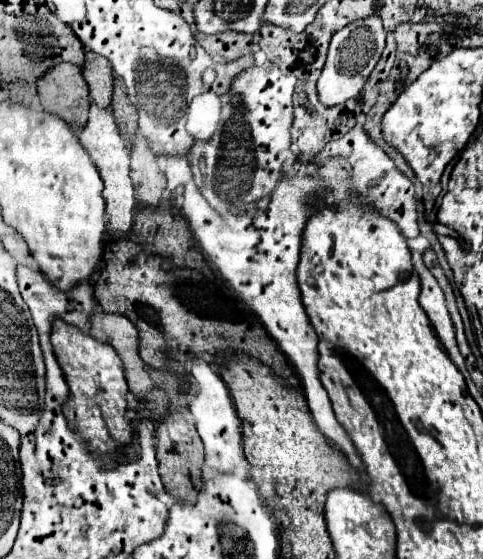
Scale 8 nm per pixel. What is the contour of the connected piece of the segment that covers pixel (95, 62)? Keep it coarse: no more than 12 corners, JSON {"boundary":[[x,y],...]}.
{"boundary":[[95,52],[85,54],[83,78],[91,100],[111,106],[113,70]]}

